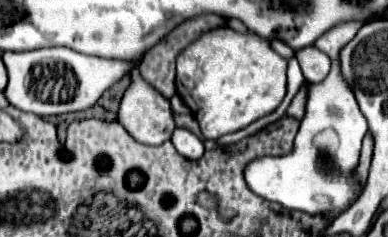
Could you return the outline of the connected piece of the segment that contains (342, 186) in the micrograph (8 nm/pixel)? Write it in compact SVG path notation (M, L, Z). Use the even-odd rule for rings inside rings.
M340 23L340 27L330 29L322 35L314 45L330 55L332 71L320 83L308 83L308 97L306 97L306 113L300 121L300 129L294 141L292 153L286 157L256 157L246 163L244 167L244 181L252 193L266 201L280 203L286 209L306 211L310 215L328 215L338 217L344 213L358 193L358 183L352 177L354 167L358 165L360 145L368 131L366 119L358 109L354 93L346 87L346 81L338 69L338 51L356 35L362 23ZM326 155L334 159L338 171L334 175L324 175L318 167L318 159Z

